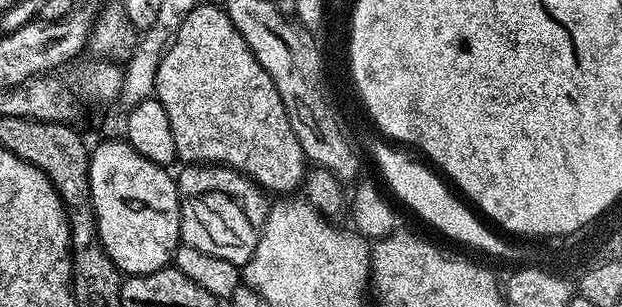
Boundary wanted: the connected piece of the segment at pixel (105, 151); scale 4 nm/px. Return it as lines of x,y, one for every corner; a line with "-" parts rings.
105,139
102,142
102,145
92,146
89,155
89,190
91,191
91,199
93,200
93,214
97,220
97,237
101,240
101,248
105,250
105,254
116,263
117,268
125,275
150,273
151,271
159,271
166,268
172,262
178,245
182,244
180,221
181,200
177,198
177,183
174,174
172,172
169,174
170,170
164,165
156,165
155,163
151,163
151,159
143,159
143,155
139,155
139,151
132,149
128,141
124,139

